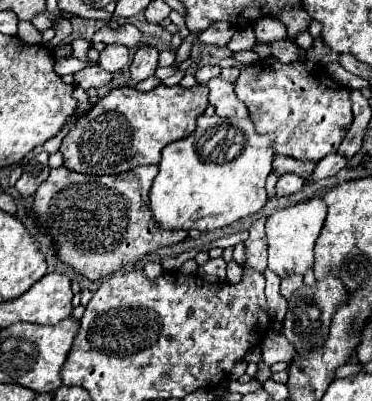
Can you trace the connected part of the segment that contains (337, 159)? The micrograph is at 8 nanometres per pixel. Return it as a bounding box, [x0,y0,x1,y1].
[309,153,347,181]

